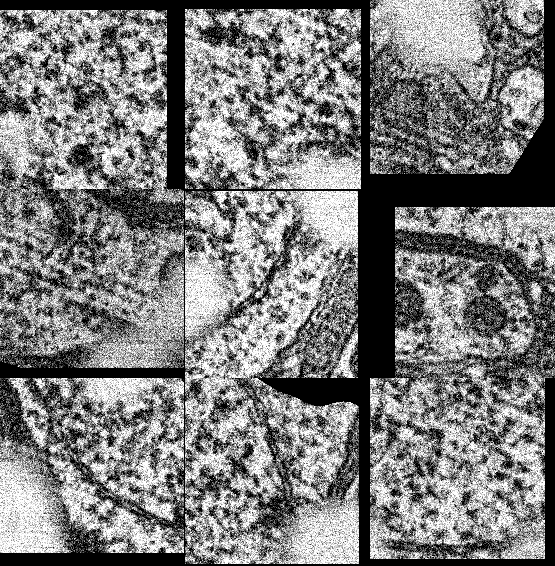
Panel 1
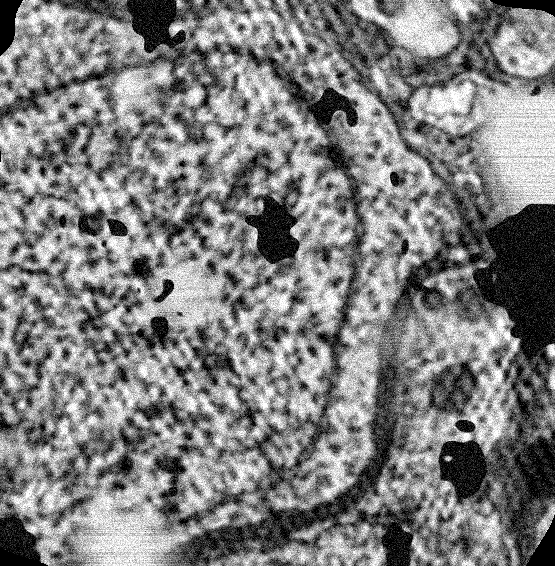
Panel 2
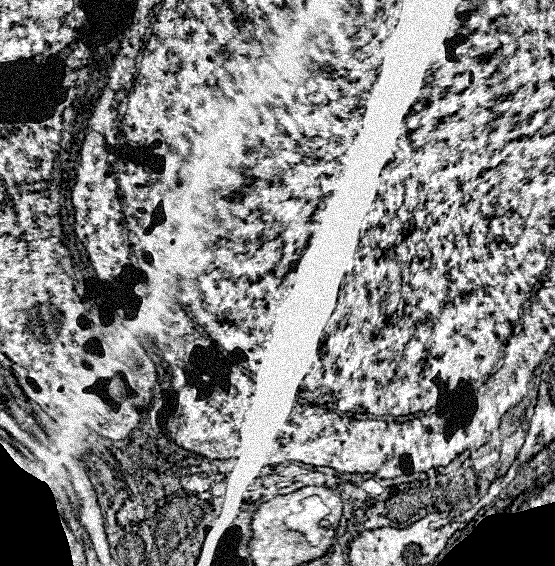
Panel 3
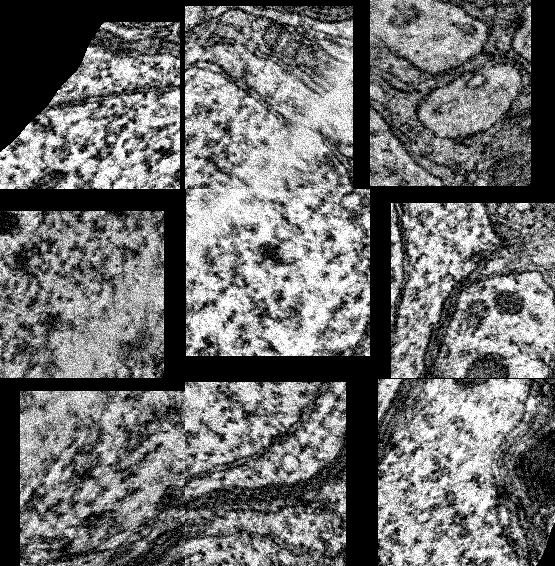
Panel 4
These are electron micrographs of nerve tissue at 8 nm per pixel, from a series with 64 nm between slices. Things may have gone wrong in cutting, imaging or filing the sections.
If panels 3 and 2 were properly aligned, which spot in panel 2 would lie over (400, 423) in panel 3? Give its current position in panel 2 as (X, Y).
(308, 91)

